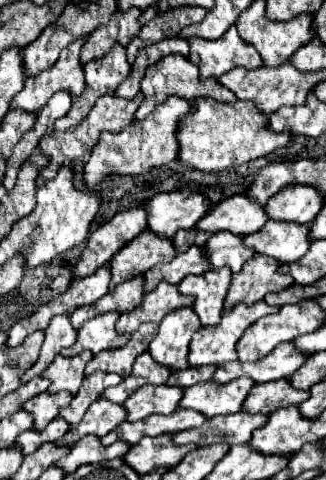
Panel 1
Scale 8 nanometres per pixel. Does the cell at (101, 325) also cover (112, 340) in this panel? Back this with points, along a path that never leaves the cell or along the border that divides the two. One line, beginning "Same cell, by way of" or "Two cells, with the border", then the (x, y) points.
Same cell, by way of (107, 336)

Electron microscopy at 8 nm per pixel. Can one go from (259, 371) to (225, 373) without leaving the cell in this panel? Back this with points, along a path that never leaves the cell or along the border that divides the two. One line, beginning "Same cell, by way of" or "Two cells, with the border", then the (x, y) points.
Same cell, by way of (242, 373)

